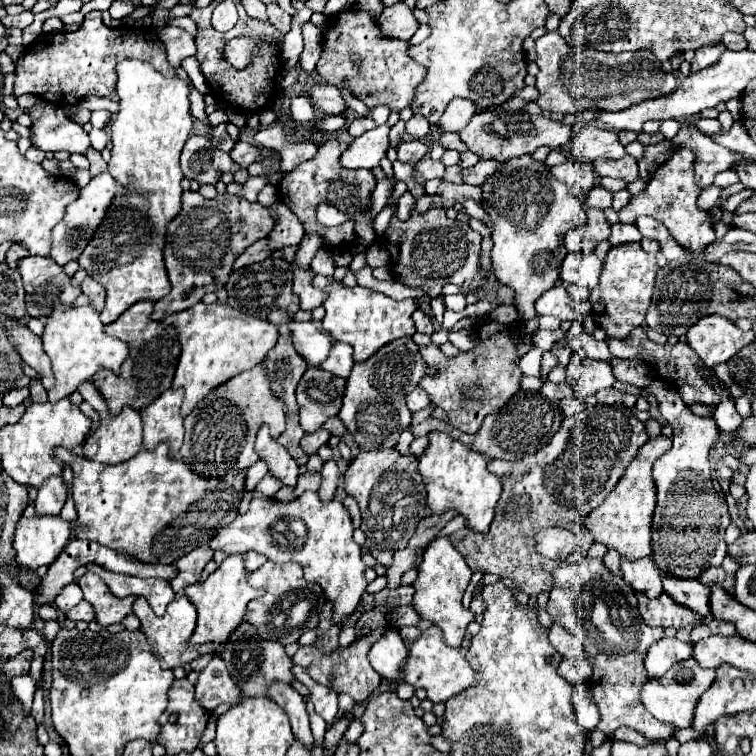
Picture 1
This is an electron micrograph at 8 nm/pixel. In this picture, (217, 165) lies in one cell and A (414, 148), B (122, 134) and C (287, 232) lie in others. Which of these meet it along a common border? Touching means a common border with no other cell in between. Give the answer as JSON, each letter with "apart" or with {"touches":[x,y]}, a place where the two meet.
{"A":"apart","B":{"touches":[180,156]},"C":"apart"}

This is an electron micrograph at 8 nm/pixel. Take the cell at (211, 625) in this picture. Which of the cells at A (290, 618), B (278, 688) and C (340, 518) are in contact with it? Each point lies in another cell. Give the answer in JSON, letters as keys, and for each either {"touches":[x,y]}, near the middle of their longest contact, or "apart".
{"A":{"touches":[256,597]},"B":"apart","C":{"touches":[235,552]}}

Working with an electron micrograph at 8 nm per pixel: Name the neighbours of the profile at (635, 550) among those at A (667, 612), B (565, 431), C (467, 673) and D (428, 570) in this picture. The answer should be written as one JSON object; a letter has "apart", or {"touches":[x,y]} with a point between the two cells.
{"A":"apart","B":{"touches":[613,488]},"C":"apart","D":"apart"}

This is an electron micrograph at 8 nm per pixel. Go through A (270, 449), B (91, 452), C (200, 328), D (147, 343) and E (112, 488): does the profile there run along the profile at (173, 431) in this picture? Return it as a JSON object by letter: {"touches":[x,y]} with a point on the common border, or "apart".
{"A":"apart","B":{"touches":[142,428]},"C":{"touches":[182,398]},"D":{"touches":[155,398]},"E":{"touches":[159,443]}}

